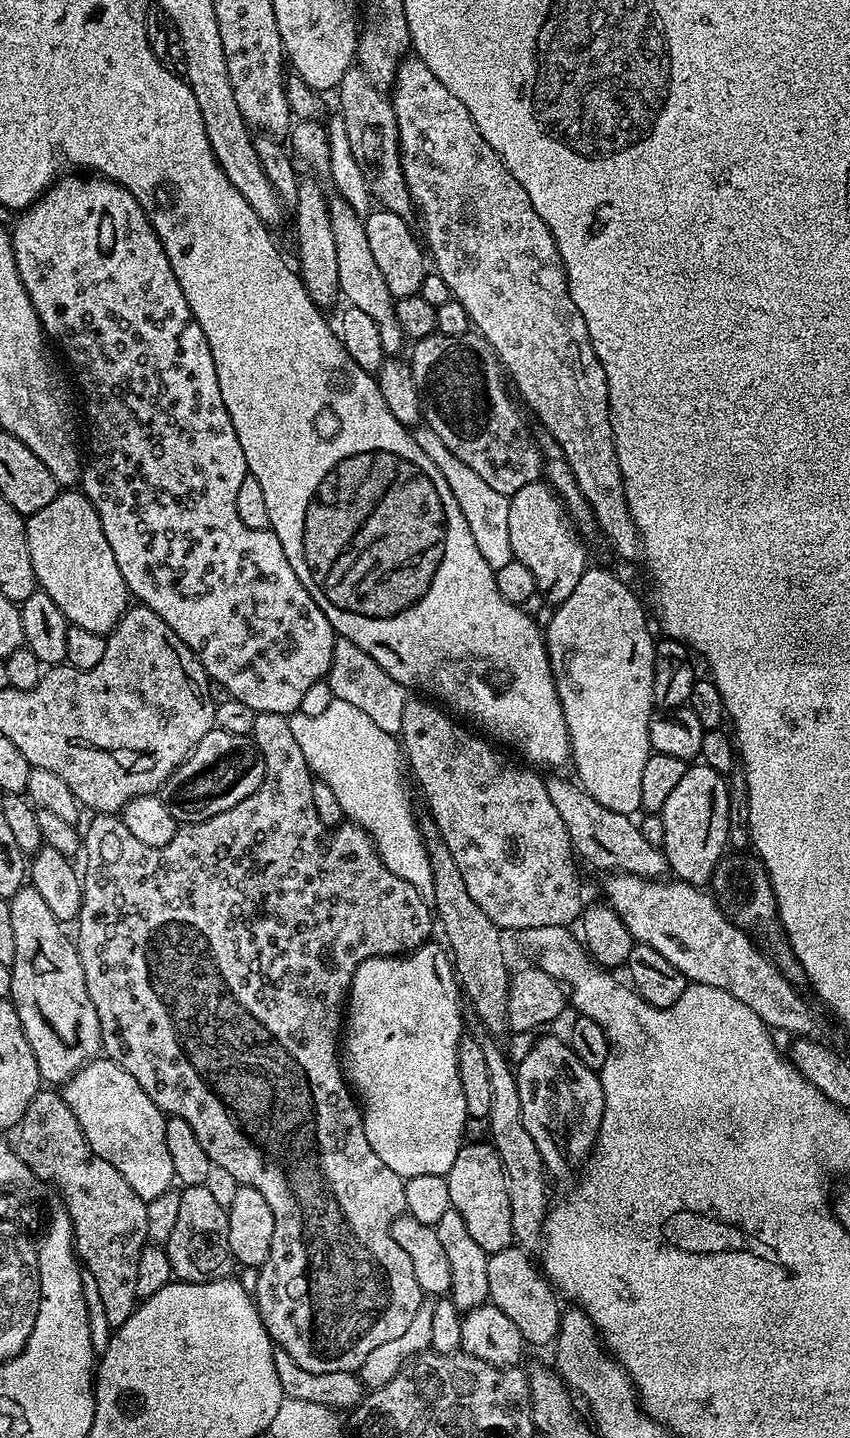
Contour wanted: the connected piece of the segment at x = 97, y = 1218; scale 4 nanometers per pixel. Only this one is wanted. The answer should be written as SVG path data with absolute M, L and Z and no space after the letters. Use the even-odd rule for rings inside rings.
M41 1090L36 1097L26 1106L26 1114L20 1119L14 1135L14 1151L24 1161L34 1175L41 1181L53 1180L55 1191L59 1192L64 1201L66 1210L70 1214L72 1223L72 1238L77 1257L83 1267L94 1274L94 1282L98 1286L98 1295L106 1305L106 1322L110 1322L113 1330L120 1328L126 1318L136 1308L138 1297L138 1258L142 1254L144 1245L149 1243L146 1230L147 1203L134 1190L130 1190L130 1182L106 1162L106 1158L98 1158L94 1150L86 1142L86 1134L82 1134L82 1126L78 1126L78 1118L74 1118L74 1110L56 1090Z

